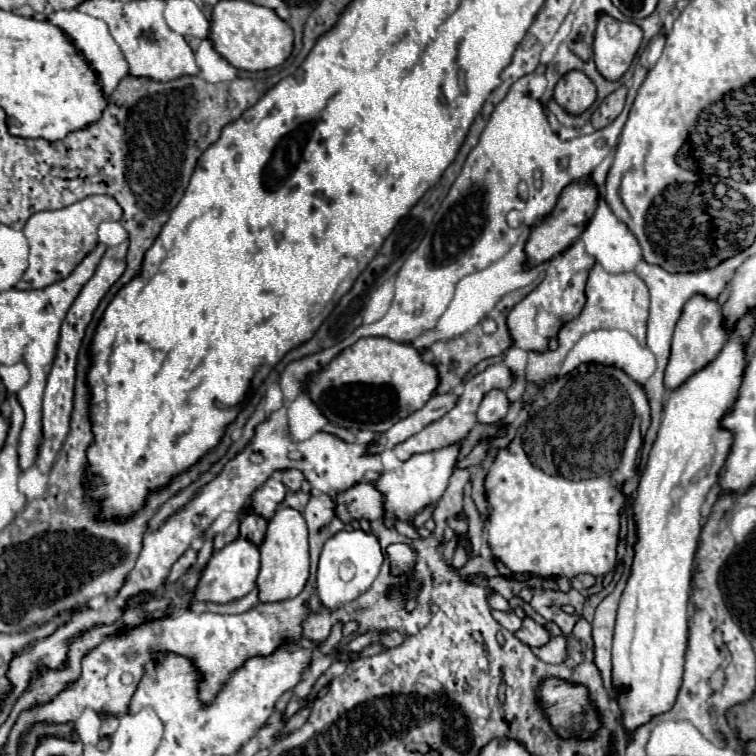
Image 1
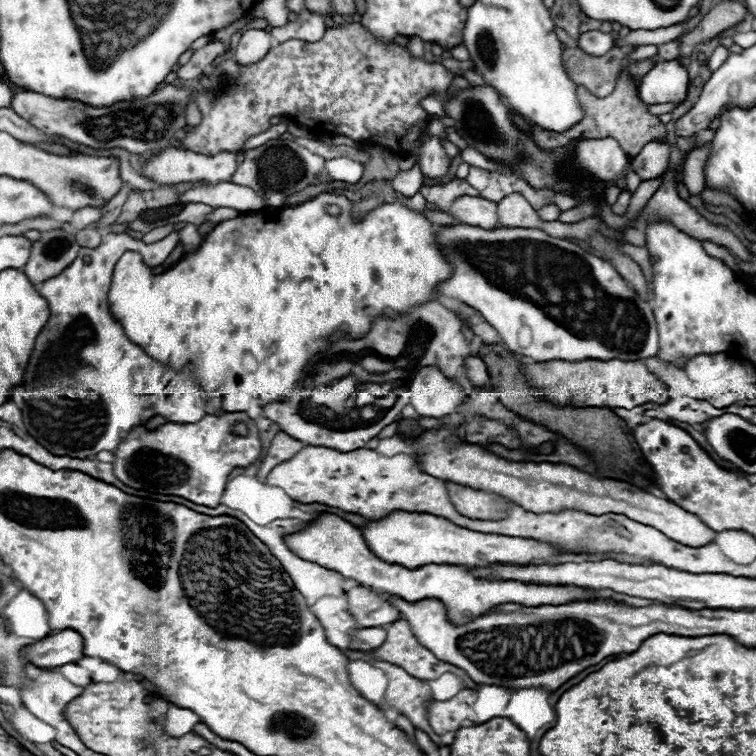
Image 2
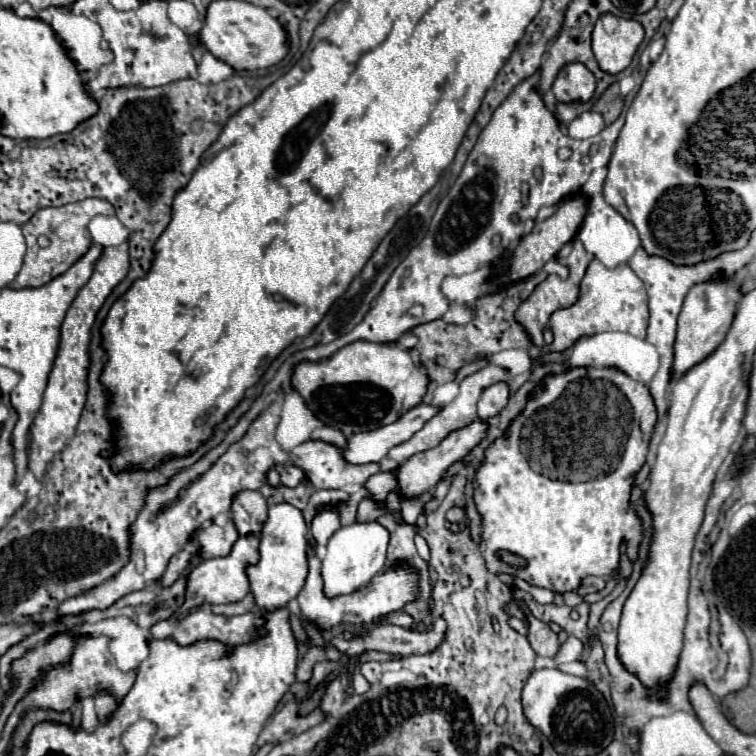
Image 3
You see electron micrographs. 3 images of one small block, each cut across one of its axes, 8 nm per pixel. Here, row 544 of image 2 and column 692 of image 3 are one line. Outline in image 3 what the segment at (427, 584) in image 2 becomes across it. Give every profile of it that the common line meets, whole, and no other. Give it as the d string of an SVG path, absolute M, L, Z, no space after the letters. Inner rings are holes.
M726 278L720 282L696 284L688 292L678 318L678 330L676 330L676 342L674 342L674 364L672 364L674 378L684 376L692 366L700 364L724 342L730 330L738 300L740 300L740 286L732 278Z

